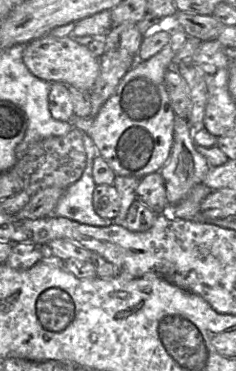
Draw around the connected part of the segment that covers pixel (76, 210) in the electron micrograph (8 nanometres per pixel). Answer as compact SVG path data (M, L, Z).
M87 134L83 135L83 142L86 151L84 172L78 181L65 190L53 213L49 216L68 218L89 226L108 227L113 222L100 217L93 207L93 193L96 184L92 169L94 160L98 155L97 149Z

